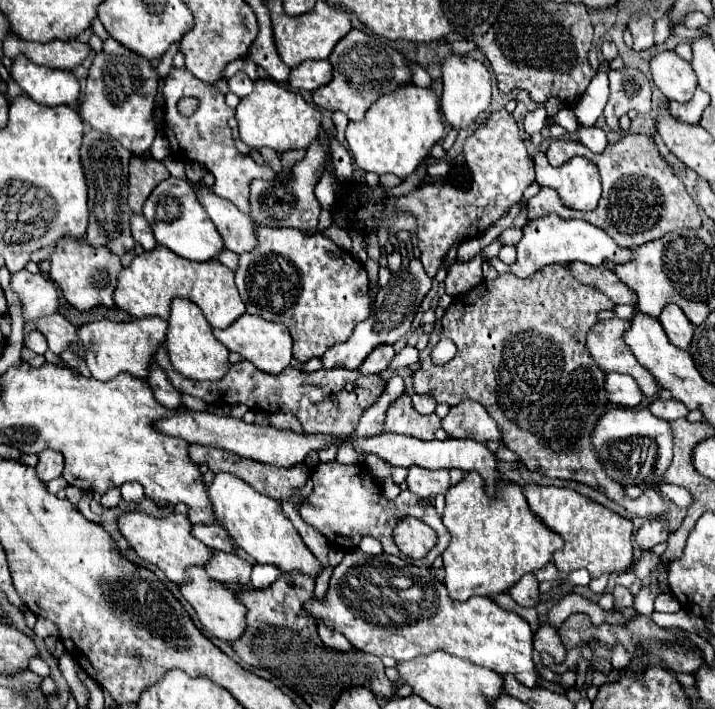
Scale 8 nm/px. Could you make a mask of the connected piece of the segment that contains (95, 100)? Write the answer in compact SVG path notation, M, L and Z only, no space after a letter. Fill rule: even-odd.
M106 38L102 52L94 56L88 70L84 102L80 106L80 116L90 128L110 134L132 154L142 154L150 148L156 136L154 124L154 98L158 92L156 68L142 56L130 52L124 44L114 38Z

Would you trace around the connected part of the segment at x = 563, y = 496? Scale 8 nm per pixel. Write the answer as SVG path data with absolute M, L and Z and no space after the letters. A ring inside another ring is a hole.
M526 486L526 498L532 512L544 520L548 528L564 538L564 548L554 552L554 564L560 572L572 572L586 568L590 578L600 578L602 574L626 572L634 560L632 556L632 520L612 512L610 508L578 494L572 488L558 486Z

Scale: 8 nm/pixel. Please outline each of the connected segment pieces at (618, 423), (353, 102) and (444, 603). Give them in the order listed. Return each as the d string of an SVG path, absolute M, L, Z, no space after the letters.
M610 408L594 424L590 432L590 442L606 470L606 474L620 482L628 484L660 484L662 474L670 464L672 456L672 436L666 420L656 418L648 408Z
M350 30L348 36L336 44L328 62L332 64L332 80L314 90L312 100L318 108L344 112L352 122L362 120L364 112L380 96L394 92L404 82L410 82L410 70L404 62L404 56L386 42L380 42L376 36L362 30Z
M360 548L348 550L344 560L334 568L328 584L328 592L322 600L312 598L304 604L304 610L324 622L330 630L336 630L348 638L348 642L366 654L392 656L396 660L412 660L420 654L430 654L434 650L444 650L452 656L470 660L474 664L486 666L498 674L514 674L522 684L536 686L536 670L532 662L532 630L526 620L514 612L502 610L490 598L472 596L466 602L452 600L446 586L440 584L428 568L418 568L406 564L398 556L390 554L366 554Z

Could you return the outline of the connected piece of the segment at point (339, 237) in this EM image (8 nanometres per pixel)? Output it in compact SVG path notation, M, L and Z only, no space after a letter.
M332 224L332 226L326 228L326 230L322 230L322 234L324 234L328 240L332 240L336 246L340 246L342 250L350 250L350 248L352 248L352 238L350 238L348 230L338 228L336 224Z

